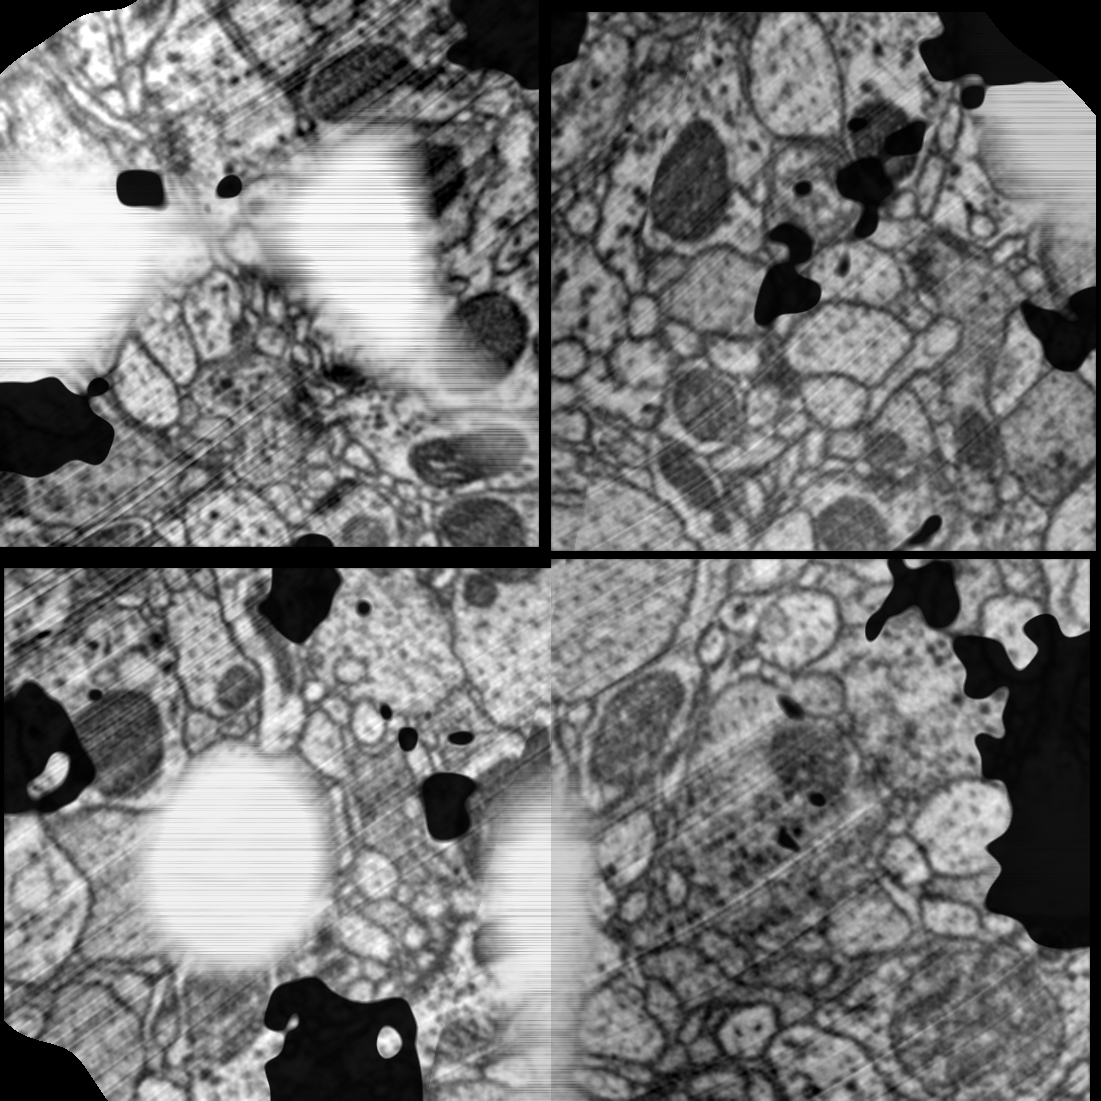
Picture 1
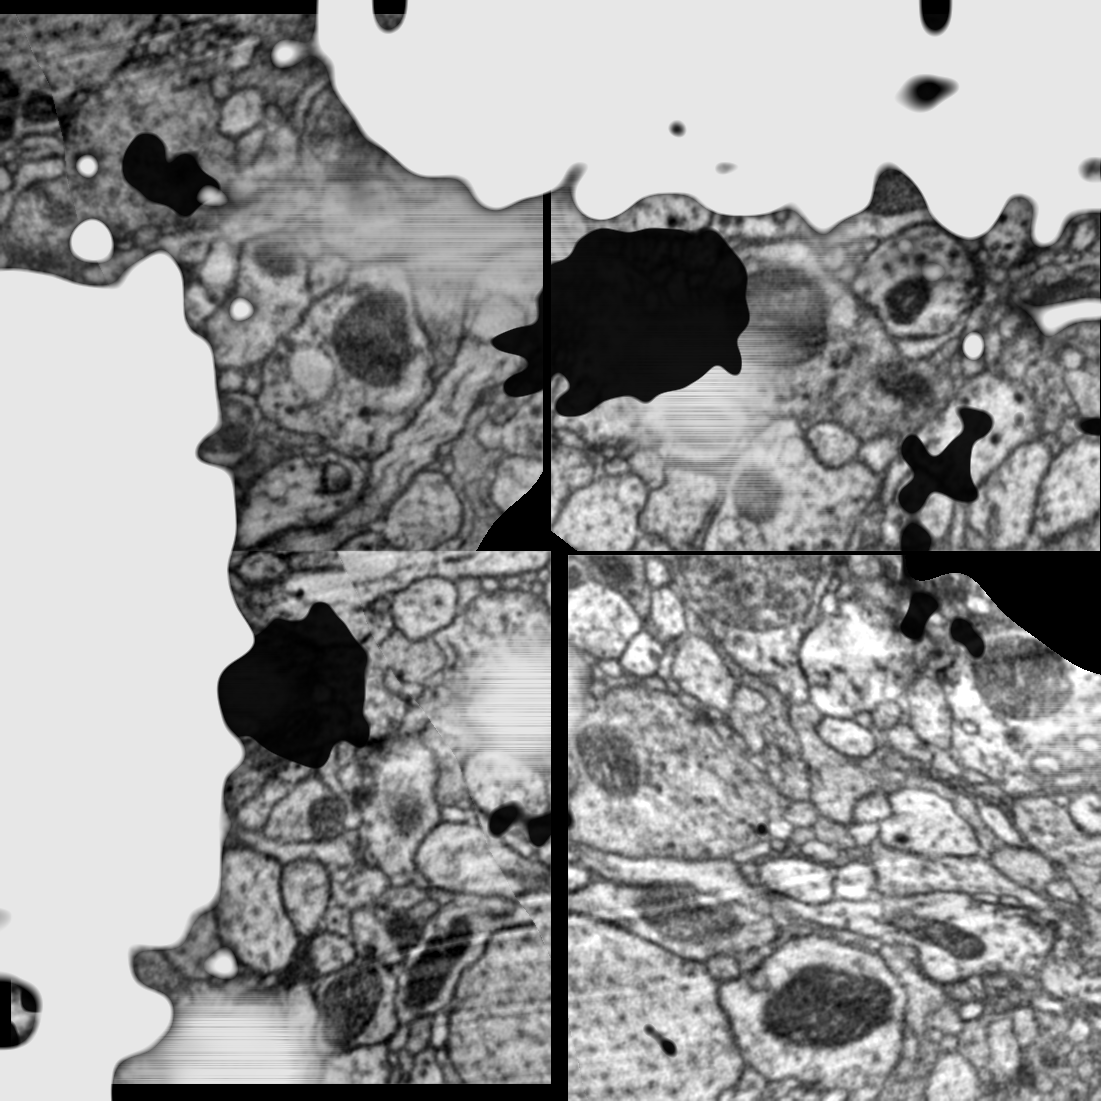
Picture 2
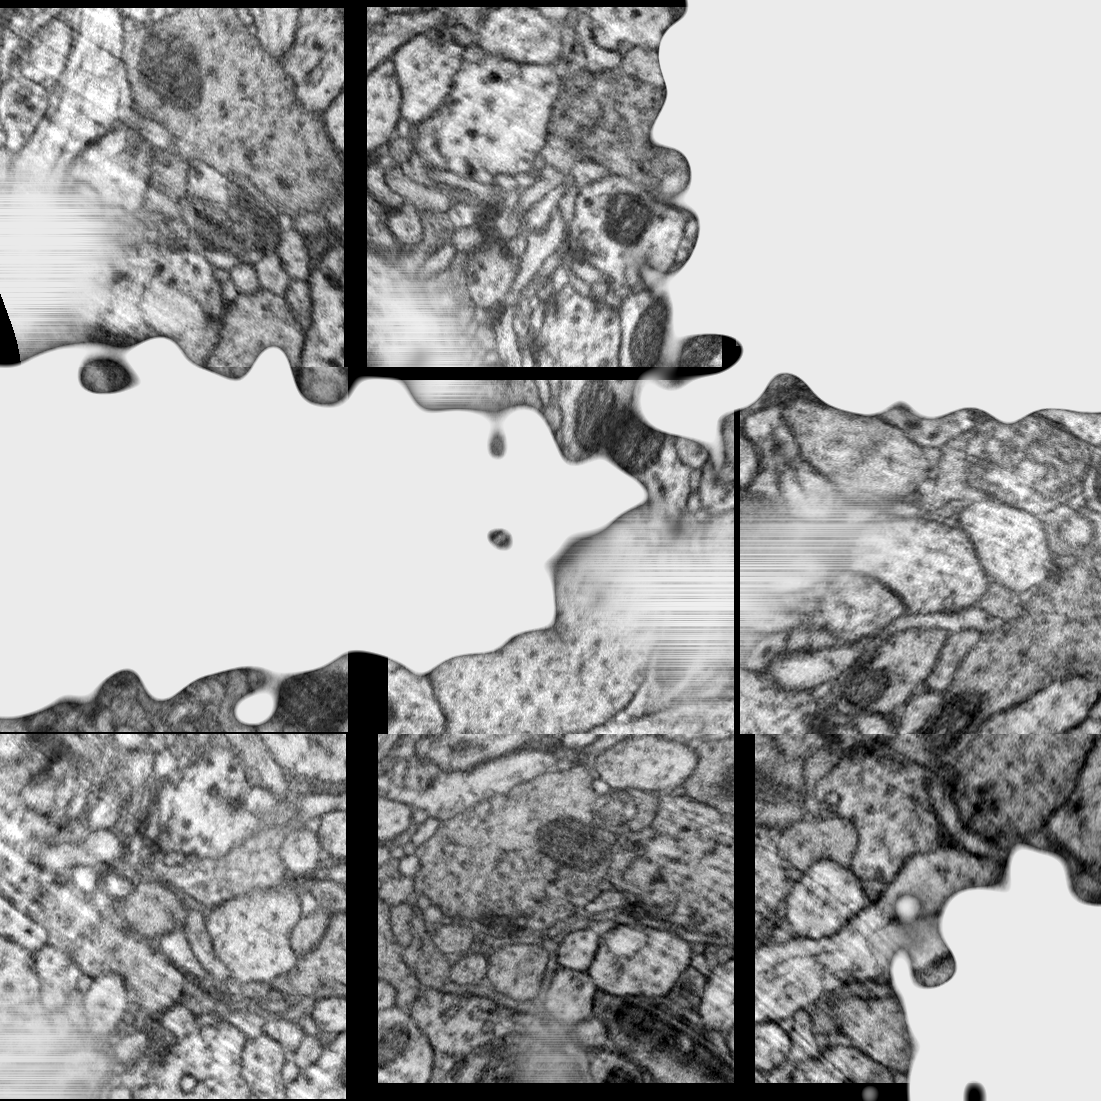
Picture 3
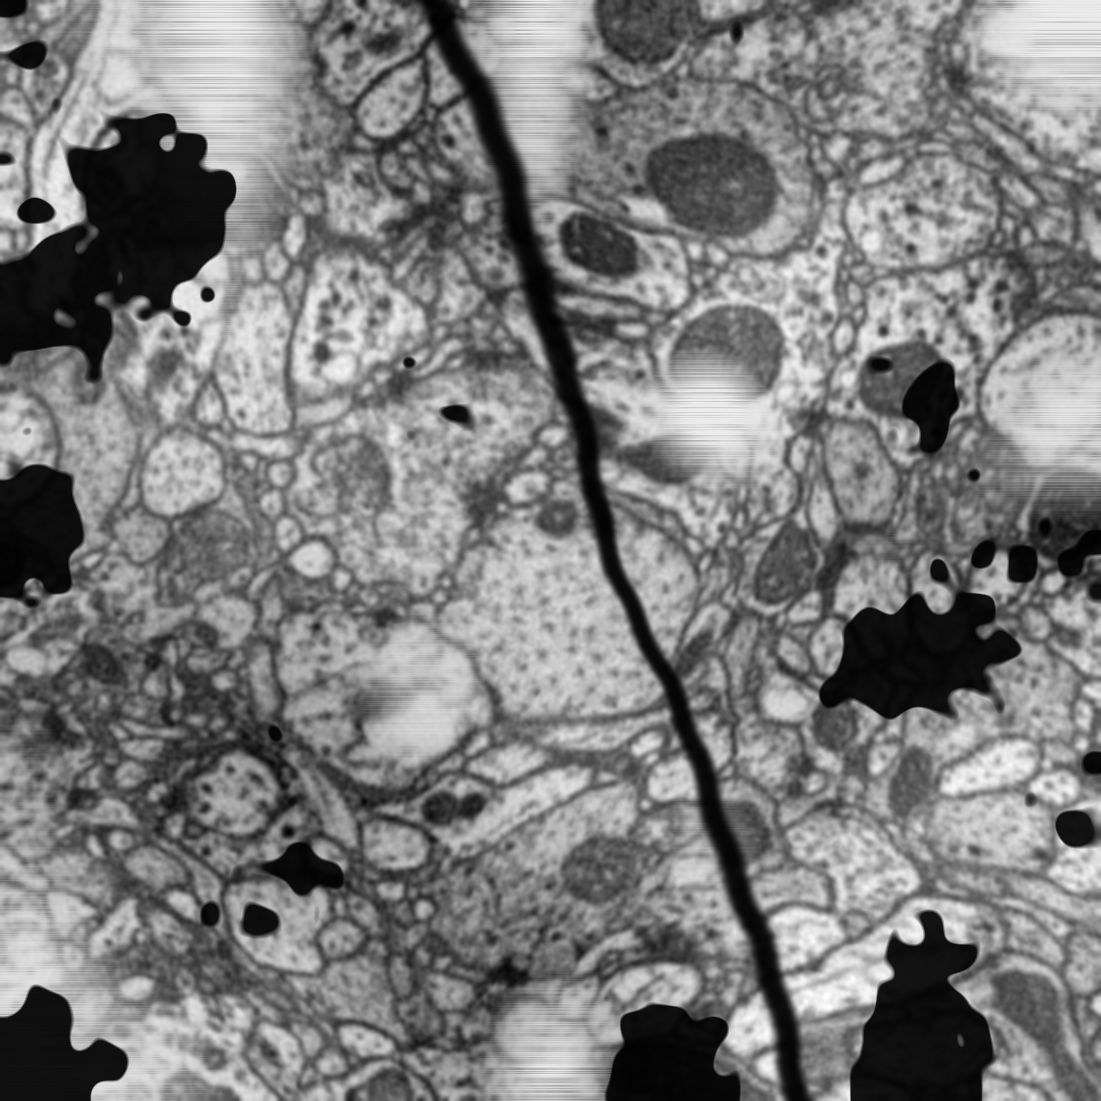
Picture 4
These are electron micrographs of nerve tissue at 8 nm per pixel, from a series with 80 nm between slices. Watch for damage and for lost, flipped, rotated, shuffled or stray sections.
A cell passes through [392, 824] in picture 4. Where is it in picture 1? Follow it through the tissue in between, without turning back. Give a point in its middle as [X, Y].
[624, 851]

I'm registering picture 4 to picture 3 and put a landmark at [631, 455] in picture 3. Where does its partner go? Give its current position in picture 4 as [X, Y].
[662, 471]

